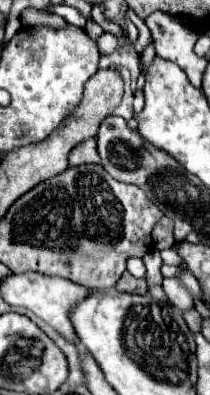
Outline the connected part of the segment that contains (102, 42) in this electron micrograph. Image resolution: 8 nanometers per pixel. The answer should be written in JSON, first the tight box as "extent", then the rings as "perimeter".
{"extent":[97,33,117,55],"perimeter":[[[103,33],[97,39],[97,47],[99,47],[99,53],[101,55],[111,55],[117,49],[117,39],[111,33]]]}

